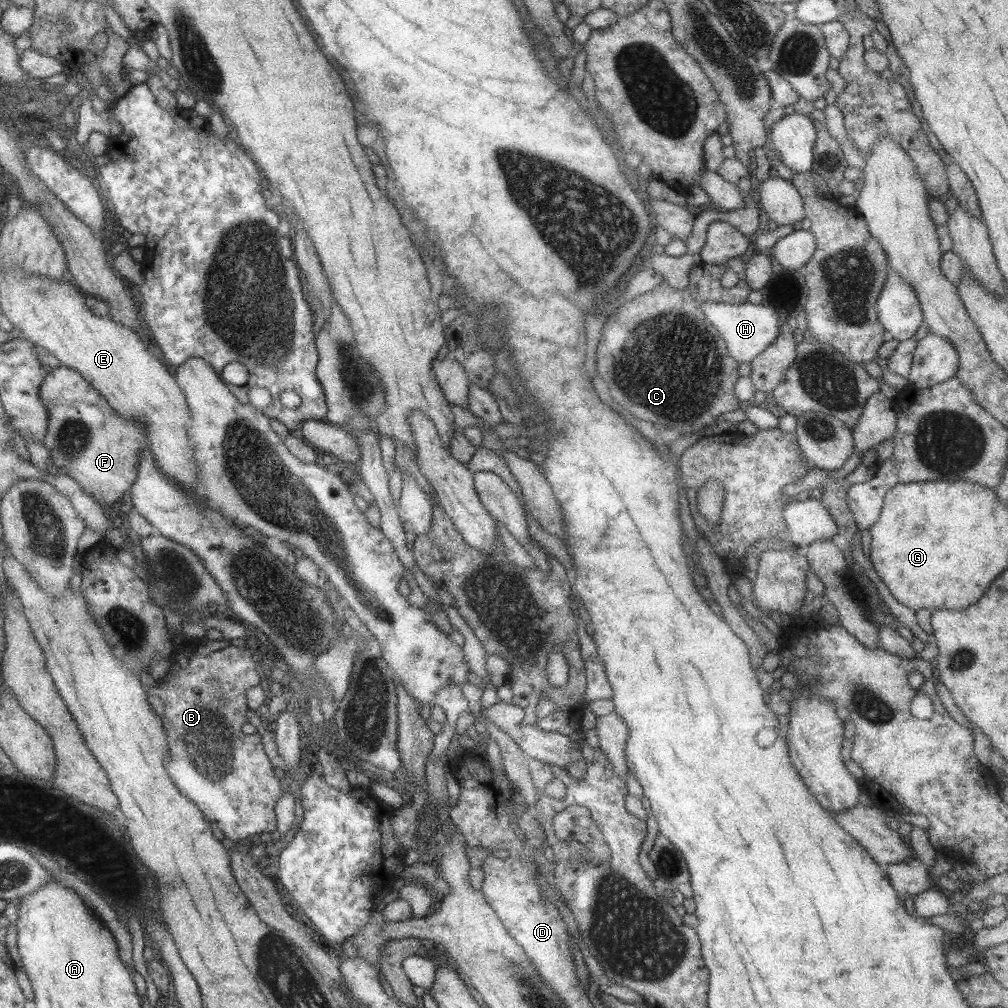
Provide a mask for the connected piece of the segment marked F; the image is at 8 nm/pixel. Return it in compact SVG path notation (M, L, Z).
M69 368L51 370L38 394L47 415L42 444L49 451L50 465L76 480L83 492L108 509L137 476L140 450L148 448L144 424L121 418L79 373Z

